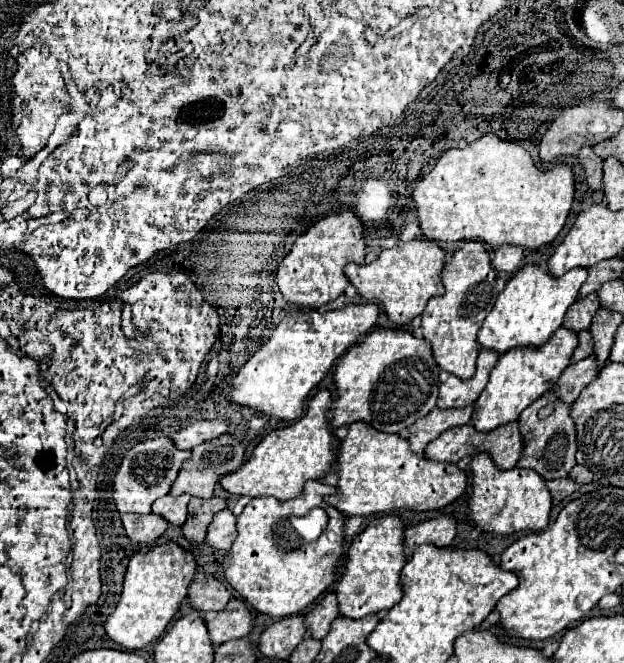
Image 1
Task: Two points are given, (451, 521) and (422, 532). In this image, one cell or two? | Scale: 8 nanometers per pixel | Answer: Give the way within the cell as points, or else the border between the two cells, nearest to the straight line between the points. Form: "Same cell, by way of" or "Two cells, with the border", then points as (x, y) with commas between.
Same cell, by way of (438, 522)

